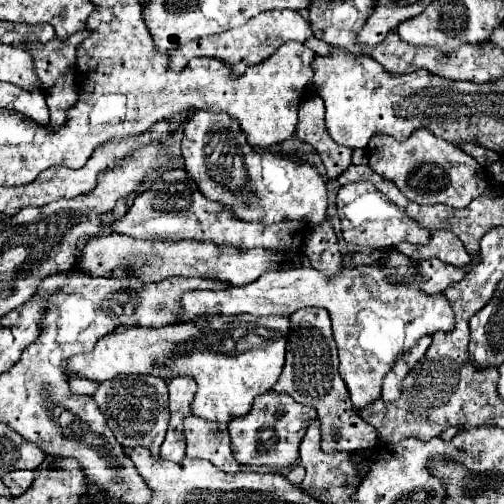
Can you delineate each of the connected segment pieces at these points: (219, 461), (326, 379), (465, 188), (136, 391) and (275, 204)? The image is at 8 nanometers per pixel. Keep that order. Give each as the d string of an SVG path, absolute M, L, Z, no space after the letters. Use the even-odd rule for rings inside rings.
M189 415L185 419L185 437L187 437L187 457L205 459L225 473L237 473L241 469L241 465L237 465L231 455L225 423L213 423Z
M303 309L291 315L291 331L287 341L287 359L279 381L275 383L277 393L291 395L297 403L307 407L315 407L319 423L321 423L321 449L325 453L347 451L355 453L359 449L371 449L377 445L375 429L365 423L359 413L355 413L347 385L339 375L339 359L335 353L335 341L331 333L329 313L323 309ZM333 431L341 433L341 439L333 439Z
M427 129L415 131L405 141L397 141L389 135L375 135L367 147L369 167L393 181L407 199L419 205L443 203L451 207L467 207L489 185L487 171L473 157L469 157L459 145L431 135Z
M117 375L109 381L103 381L93 399L105 415L115 439L125 449L147 447L155 457L159 457L159 447L169 425L169 393L165 379L157 379L153 375Z
M195 111L183 127L181 151L185 171L197 181L201 193L211 201L223 203L243 221L271 225L287 219L307 219L319 225L325 219L327 187L317 169L305 161L251 147L239 121L227 113Z

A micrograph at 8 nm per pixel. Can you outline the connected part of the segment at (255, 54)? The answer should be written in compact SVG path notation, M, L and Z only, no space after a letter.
M291 9L265 11L265 13L259 13L257 17L249 19L245 25L241 25L237 29L229 29L229 31L223 31L219 35L209 35L209 37L203 37L203 39L195 39L195 41L185 43L183 47L175 49L173 55L169 55L169 69L179 71L193 57L215 57L231 69L231 75L241 77L247 67L265 61L267 57L271 57L287 41L301 41L303 43L309 37L311 37L311 25L301 17L301 13L295 13Z

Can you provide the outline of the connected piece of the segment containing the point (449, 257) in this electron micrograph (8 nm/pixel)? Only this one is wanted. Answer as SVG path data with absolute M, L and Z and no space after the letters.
M447 229L433 231L431 243L427 243L427 245L399 243L397 247L403 255L407 255L413 261L437 257L437 259L441 259L449 265L455 265L455 267L467 267L471 263L471 255L465 251L465 245L461 243L461 239Z

